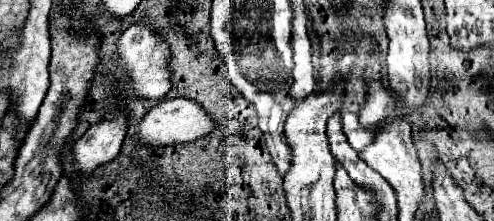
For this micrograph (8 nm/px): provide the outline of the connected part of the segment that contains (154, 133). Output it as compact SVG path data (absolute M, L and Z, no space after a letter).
M166 99L154 105L138 123L136 127L136 141L146 147L168 147L168 145L178 145L178 143L188 143L196 141L198 137L210 133L214 129L214 121L204 113L204 109L188 99Z

